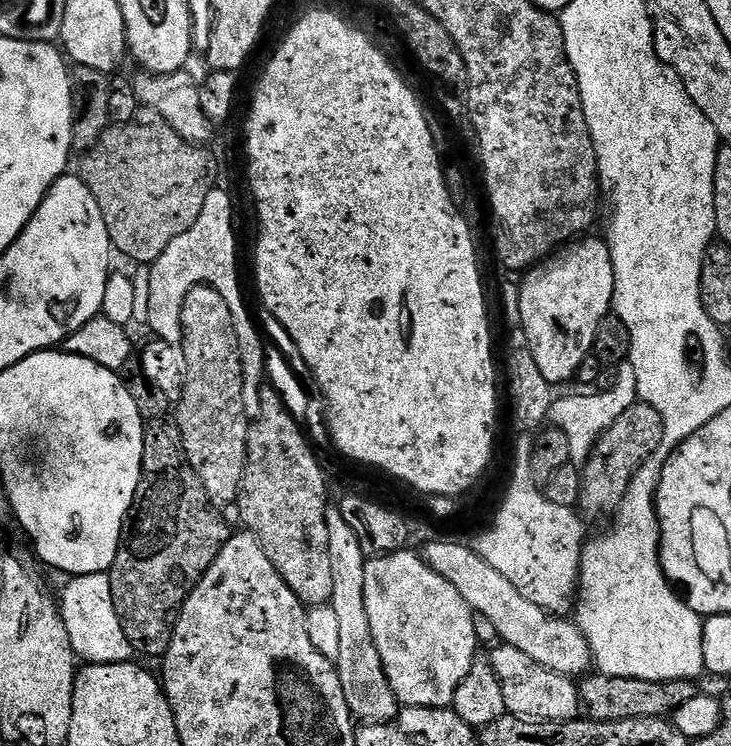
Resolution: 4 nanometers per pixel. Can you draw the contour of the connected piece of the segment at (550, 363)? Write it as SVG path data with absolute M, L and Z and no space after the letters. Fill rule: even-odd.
M603 239L587 240L573 243L567 250L557 251L551 258L535 265L525 275L529 276L519 285L520 328L526 334L530 350L534 354L534 362L538 362L538 370L542 370L542 378L546 378L546 382L553 386L564 384L571 376L573 379L579 373L582 362L592 352L592 343L598 334L598 326L612 308L614 294L612 255Z

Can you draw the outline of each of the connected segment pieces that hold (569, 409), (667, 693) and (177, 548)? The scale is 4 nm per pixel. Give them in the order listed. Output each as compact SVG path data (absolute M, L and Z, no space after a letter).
M631 362L619 365L620 377L616 385L609 392L596 392L593 396L564 396L553 399L550 413L550 424L553 428L560 428L566 434L570 442L571 463L583 466L592 456L592 451L604 440L606 430L622 418L630 410L630 406L637 403L636 387L638 381L634 374L634 366Z
M601 672L587 675L580 683L581 705L587 717L596 721L630 721L642 717L667 717L678 706L685 705L700 694L695 681L675 680L654 683L646 679L618 678Z
M168 418L147 421L138 490L124 520L120 545L108 572L114 606L122 622L122 630L139 655L141 652L144 656L163 658L168 653L176 619L180 616L186 598L194 590L196 583L204 577L206 570L210 570L222 546L226 546L230 529L227 522L215 511L219 512L208 499L198 474L194 474L186 458L182 434L177 424Z

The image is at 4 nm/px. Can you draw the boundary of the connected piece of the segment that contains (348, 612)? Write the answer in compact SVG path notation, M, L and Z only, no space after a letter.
M336 506L329 507L326 530L330 530L330 570L334 573L334 594L330 603L335 616L338 617L340 630L340 649L334 663L338 678L342 682L342 694L346 694L346 706L357 721L364 724L388 724L396 719L402 705L396 699L394 690L386 678L382 658L370 634L370 618L366 618L366 557L360 545L362 538L354 534L354 530L350 530L346 518L342 518L340 509Z

